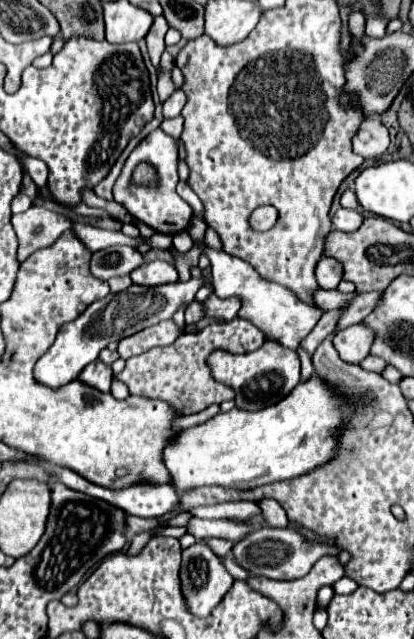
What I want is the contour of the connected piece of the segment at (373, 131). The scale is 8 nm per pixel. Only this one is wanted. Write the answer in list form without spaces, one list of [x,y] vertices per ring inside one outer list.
[[[379,115],[367,117],[353,137],[353,151],[363,159],[375,159],[389,147],[389,133]]]

